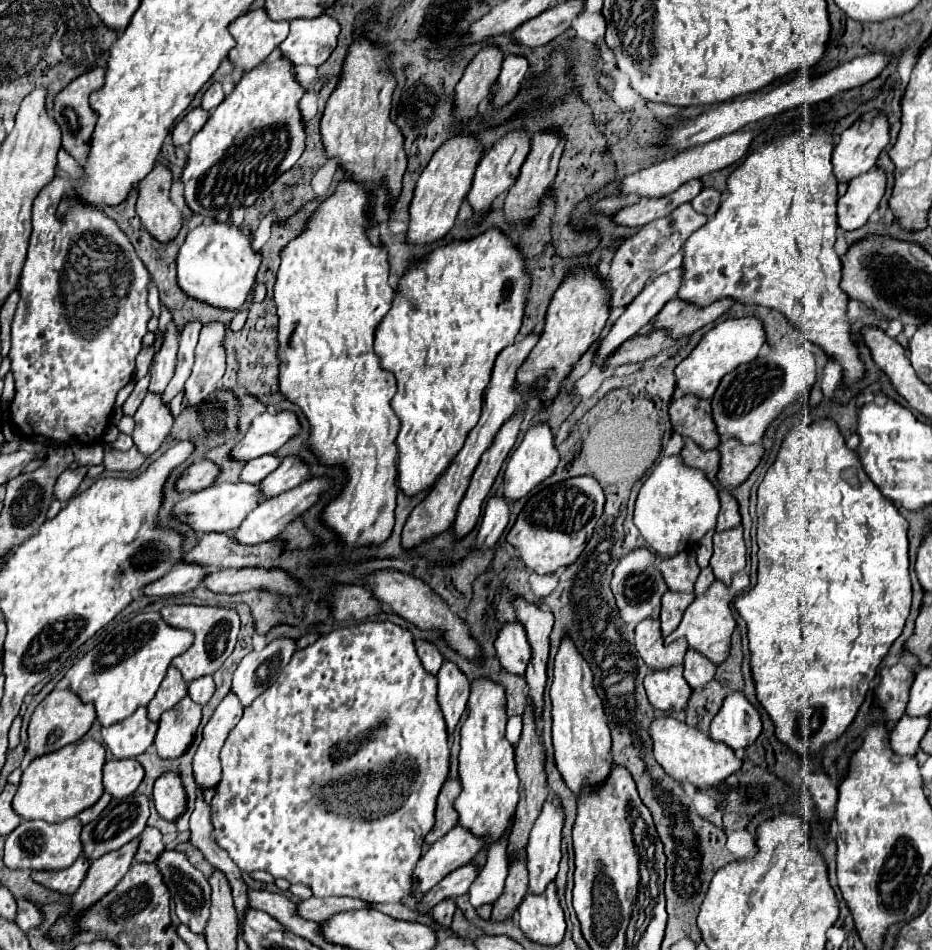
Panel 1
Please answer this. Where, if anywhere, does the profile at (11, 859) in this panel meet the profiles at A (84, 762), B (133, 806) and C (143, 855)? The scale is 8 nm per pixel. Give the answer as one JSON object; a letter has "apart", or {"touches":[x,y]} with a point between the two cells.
{"A":{"touches":[49,821]},"B":{"touches":[80,839]},"C":"apart"}

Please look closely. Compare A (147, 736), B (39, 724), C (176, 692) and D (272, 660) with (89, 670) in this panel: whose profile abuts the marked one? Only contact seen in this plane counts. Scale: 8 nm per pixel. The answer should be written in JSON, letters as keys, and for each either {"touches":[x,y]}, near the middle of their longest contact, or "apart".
{"A":{"touches":[125,717]},"B":{"touches":[82,700]},"C":{"touches":[159,685]},"D":"apart"}

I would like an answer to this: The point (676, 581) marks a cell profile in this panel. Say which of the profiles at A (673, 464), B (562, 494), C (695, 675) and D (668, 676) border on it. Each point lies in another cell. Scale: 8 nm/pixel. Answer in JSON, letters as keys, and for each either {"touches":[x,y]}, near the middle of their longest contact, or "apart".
{"A":{"touches":[675,553]},"B":"apart","C":"apart","D":"apart"}

